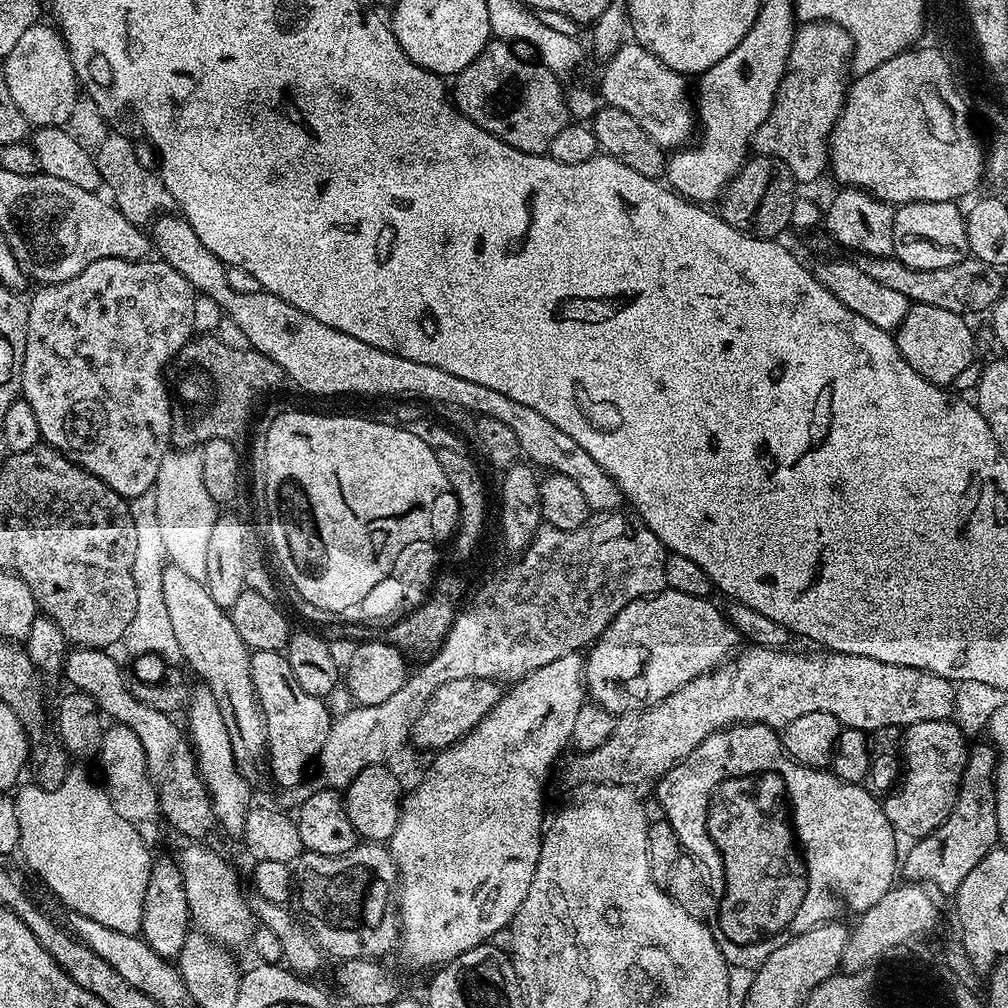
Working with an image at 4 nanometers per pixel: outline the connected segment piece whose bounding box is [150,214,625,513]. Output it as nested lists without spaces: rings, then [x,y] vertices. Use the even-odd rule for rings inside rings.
[[[179,214],[157,216],[150,236],[155,251],[156,248],[160,251],[157,252],[159,259],[174,266],[203,299],[205,296],[213,300],[221,308],[220,312],[233,319],[246,334],[248,347],[273,360],[283,375],[287,379],[289,376],[302,391],[312,396],[336,396],[339,392],[353,392],[356,396],[413,396],[416,400],[433,400],[436,404],[449,404],[452,408],[473,412],[476,418],[498,418],[498,422],[506,422],[506,426],[514,430],[521,453],[533,465],[571,478],[581,488],[593,513],[615,512],[625,503],[618,482],[614,482],[570,434],[558,430],[558,426],[554,426],[550,418],[538,414],[538,410],[530,410],[530,406],[522,406],[522,402],[514,402],[514,398],[506,398],[506,394],[498,394],[498,390],[490,390],[490,386],[458,378],[458,374],[446,374],[446,370],[438,370],[438,366],[426,366],[426,362],[413,362],[393,352],[378,350],[362,342],[362,338],[342,334],[342,330],[334,330],[334,326],[310,318],[310,314],[298,310],[298,306],[290,306],[290,302],[269,292],[238,294],[238,290],[230,290],[228,268],[202,246],[190,222]]]

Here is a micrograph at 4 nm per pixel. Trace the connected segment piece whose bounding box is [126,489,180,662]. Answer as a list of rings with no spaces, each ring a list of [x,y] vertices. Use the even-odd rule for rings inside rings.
[[[155,489],[144,491],[138,496],[131,497],[129,508],[131,518],[136,525],[138,546],[134,546],[134,582],[138,590],[138,606],[134,614],[134,622],[128,627],[126,645],[132,654],[139,652],[158,652],[168,662],[175,661],[180,656],[178,642],[175,641],[173,627],[166,612],[162,596],[162,572],[168,560],[166,546],[162,546],[162,526],[156,524],[155,517],[148,516],[143,520],[144,507],[154,510],[157,506]]]

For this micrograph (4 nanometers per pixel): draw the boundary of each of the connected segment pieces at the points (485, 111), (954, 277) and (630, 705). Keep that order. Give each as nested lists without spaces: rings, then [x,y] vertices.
[[[495,38],[489,40],[482,54],[478,54],[478,58],[474,58],[474,62],[466,66],[466,70],[454,77],[453,84],[456,85],[451,85],[450,88],[452,102],[466,119],[506,142],[506,146],[514,146],[514,150],[522,150],[531,156],[543,156],[554,142],[554,137],[570,122],[566,88],[560,85],[561,77],[546,65],[541,62],[527,64],[516,57],[512,48],[515,47],[511,43]]]
[[[857,255],[854,263],[866,274],[870,274],[874,282],[882,282],[882,286],[890,286],[890,290],[906,294],[906,298],[912,304],[938,306],[942,310],[950,310],[963,317],[967,317],[968,312],[987,313],[1006,292],[1003,276],[1005,273],[975,258],[963,260],[955,266],[942,266],[942,270],[914,270],[896,259],[895,255]]]
[[[665,590],[627,604],[587,649],[584,666],[587,695],[614,714],[641,712],[662,702],[696,676],[723,664],[737,647],[738,633],[735,626],[729,623],[727,615],[721,610],[719,612],[712,602],[703,596]]]

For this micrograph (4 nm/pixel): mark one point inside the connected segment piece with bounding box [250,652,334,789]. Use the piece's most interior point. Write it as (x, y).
(296, 723)

